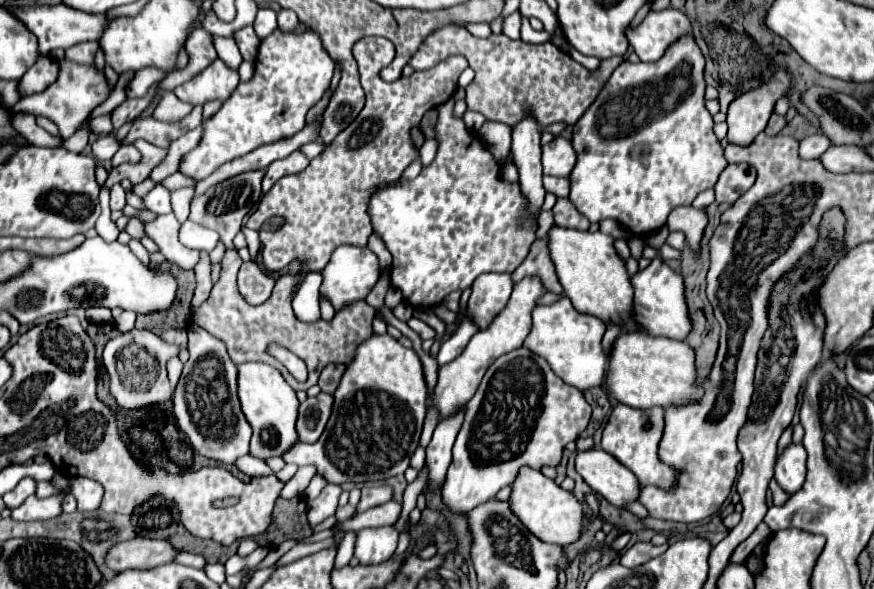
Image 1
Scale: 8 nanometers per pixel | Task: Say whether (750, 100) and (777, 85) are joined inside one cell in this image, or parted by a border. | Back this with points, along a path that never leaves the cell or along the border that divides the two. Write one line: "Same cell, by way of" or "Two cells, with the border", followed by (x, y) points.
Same cell, by way of (762, 95)

